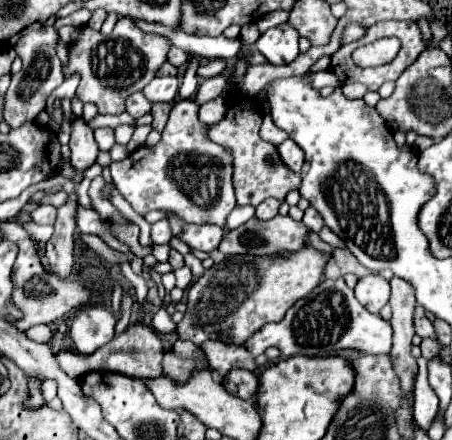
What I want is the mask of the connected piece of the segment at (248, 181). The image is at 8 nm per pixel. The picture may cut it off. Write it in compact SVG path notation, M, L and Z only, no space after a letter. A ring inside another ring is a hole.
M240 54L240 58L236 58L234 70L232 70L232 78L230 78L230 84L234 86L234 92L226 100L228 110L224 114L224 120L208 126L208 138L214 144L220 144L222 148L232 152L232 158L234 158L232 160L232 168L234 168L232 184L234 184L238 206L244 206L244 204L258 206L262 200L266 200L270 196L282 202L290 190L298 190L300 188L302 178L282 162L282 158L278 154L278 148L274 144L270 144L270 142L260 138L262 112L256 108L258 104L254 100L246 98L242 94L242 90L240 90L242 76L246 74L246 70L248 70L248 64L246 64L244 56ZM246 104L250 104L250 108L244 108Z

